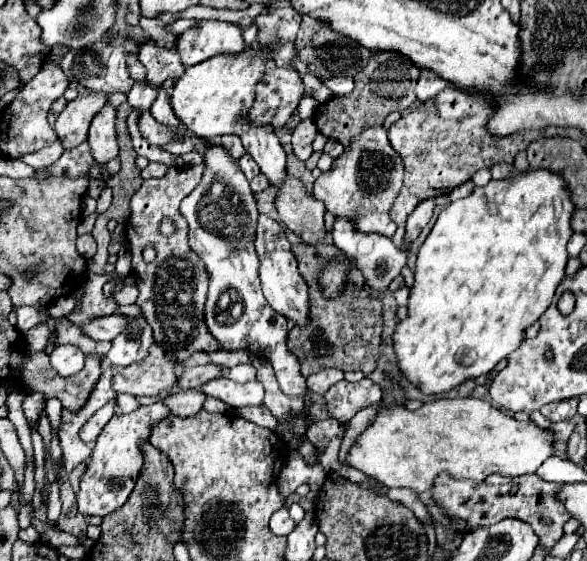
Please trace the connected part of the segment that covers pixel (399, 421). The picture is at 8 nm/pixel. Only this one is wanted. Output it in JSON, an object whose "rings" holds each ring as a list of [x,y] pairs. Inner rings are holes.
{"rings":[[[436,399],[424,403],[416,411],[408,411],[402,405],[392,405],[390,409],[378,407],[376,419],[358,435],[356,443],[350,447],[344,463],[362,471],[366,477],[376,479],[386,487],[408,487],[416,493],[430,491],[434,485],[434,477],[440,471],[448,471],[458,479],[474,479],[484,481],[486,475],[500,473],[518,477],[522,473],[534,473],[548,457],[552,457],[552,433],[536,427],[536,423],[522,423],[504,411],[492,407],[482,399]]]}

